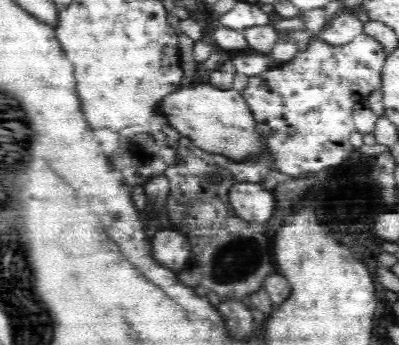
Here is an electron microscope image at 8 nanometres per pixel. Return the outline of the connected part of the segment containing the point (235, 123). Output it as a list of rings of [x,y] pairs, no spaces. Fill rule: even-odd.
[[[199,85],[182,87],[179,93],[171,94],[171,99],[166,99],[163,103],[167,103],[165,113],[171,115],[171,126],[181,131],[181,135],[191,139],[197,147],[237,163],[251,163],[257,159],[264,159],[264,163],[268,163],[268,169],[277,168],[267,138],[263,130],[259,130],[254,111],[241,92],[233,88],[223,90],[213,85]]]

